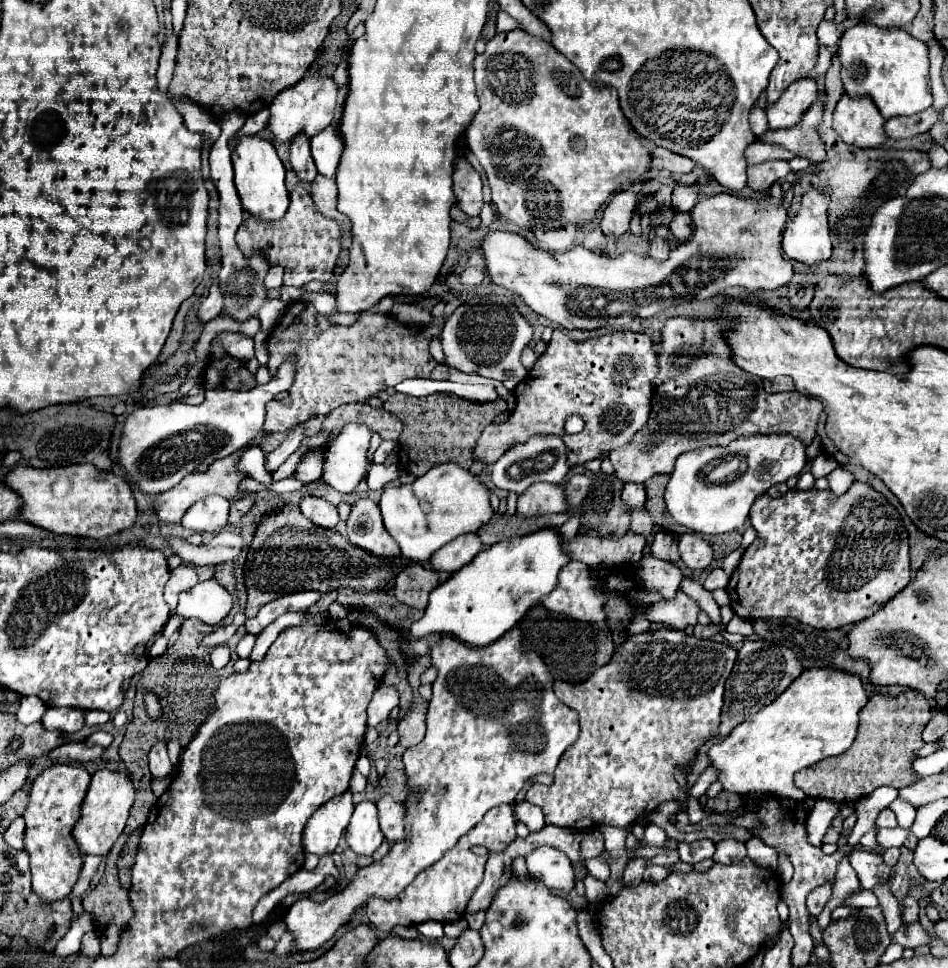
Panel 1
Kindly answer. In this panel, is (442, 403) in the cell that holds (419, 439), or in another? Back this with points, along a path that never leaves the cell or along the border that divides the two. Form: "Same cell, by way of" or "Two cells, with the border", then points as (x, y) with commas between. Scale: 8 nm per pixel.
Same cell, by way of (425, 438)

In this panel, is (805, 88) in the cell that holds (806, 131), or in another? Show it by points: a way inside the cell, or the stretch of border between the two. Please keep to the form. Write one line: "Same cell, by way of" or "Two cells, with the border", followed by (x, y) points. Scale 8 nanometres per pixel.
Two cells, with the border (769, 130), (777, 132), (799, 125), (804, 113), (807, 113), (808, 109), (811, 109), (812, 105), (818, 100)

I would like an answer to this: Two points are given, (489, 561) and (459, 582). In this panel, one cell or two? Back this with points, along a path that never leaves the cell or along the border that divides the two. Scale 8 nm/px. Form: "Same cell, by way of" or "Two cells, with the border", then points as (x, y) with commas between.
Same cell, by way of (474, 575)

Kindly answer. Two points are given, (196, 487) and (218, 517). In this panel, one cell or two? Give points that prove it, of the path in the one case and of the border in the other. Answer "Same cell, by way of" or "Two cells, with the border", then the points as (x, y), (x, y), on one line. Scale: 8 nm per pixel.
Two cells, with the border (180, 523), (186, 511), (194, 503), (210, 495), (220, 495), (220, 497), (225, 497), (231, 502)

